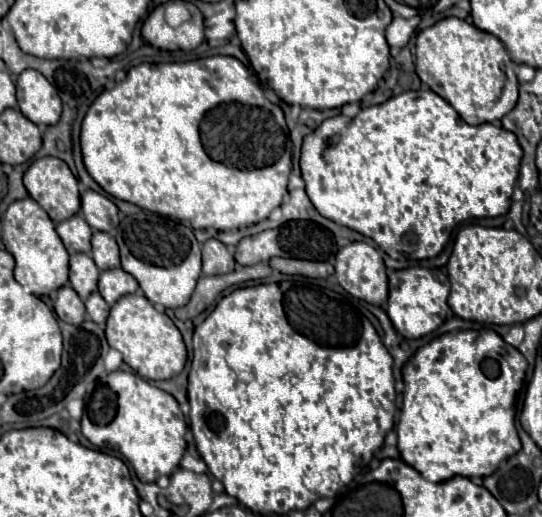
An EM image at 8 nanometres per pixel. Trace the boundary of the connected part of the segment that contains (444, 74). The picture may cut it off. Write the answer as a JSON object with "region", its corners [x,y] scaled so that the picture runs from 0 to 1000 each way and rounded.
{"region":[[[819,35],[804,43],[801,50],[779,58],[768,70],[768,143],[782,162],[790,162],[808,186],[815,186],[823,197],[838,205],[838,213],[849,221],[852,232],[863,240],[893,240],[923,232],[930,221],[937,221],[952,197],[956,197],[956,151],[948,139],[952,124],[945,120],[941,104],[934,101],[934,89],[900,62],[882,58],[878,50],[863,46],[849,35]]]}

